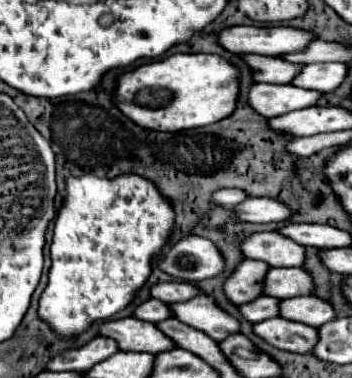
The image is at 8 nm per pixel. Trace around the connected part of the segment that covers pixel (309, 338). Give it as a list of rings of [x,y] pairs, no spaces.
[[[281,317],[261,321],[253,325],[253,331],[269,345],[293,353],[309,353],[313,349],[313,343],[317,343],[315,327],[307,327],[305,323],[293,323]]]

